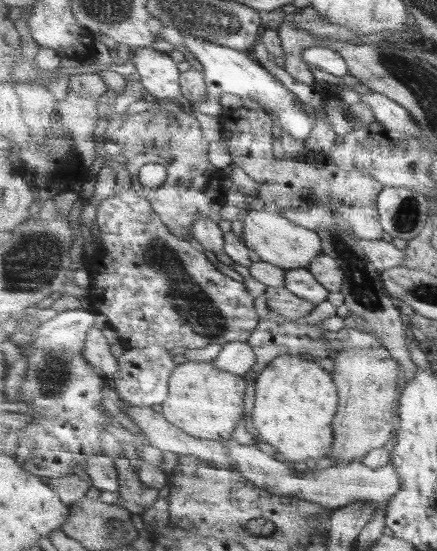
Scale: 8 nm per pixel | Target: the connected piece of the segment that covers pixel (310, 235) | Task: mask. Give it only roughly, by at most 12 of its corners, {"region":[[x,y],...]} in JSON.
{"region":[[252,209],[245,244],[262,260],[308,268],[325,253],[319,232]]}

